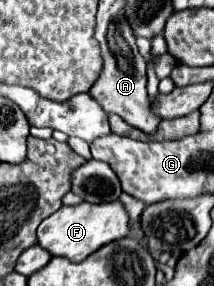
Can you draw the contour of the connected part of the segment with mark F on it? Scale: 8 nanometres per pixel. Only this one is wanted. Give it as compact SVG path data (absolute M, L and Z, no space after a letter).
M120 200L90 204L82 202L78 206L62 206L52 216L42 220L38 226L38 244L46 248L52 256L64 256L72 262L82 262L102 246L126 238L130 234L130 216Z

